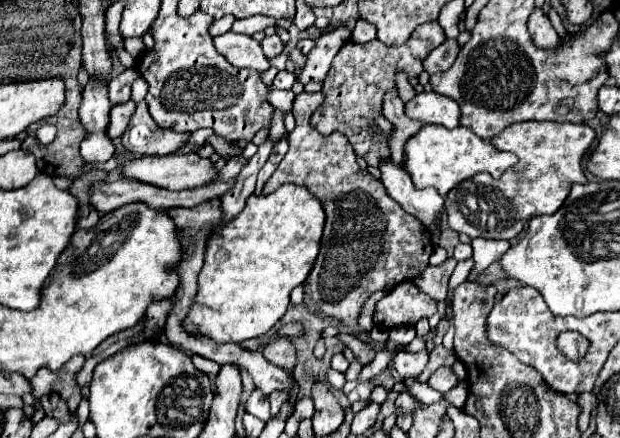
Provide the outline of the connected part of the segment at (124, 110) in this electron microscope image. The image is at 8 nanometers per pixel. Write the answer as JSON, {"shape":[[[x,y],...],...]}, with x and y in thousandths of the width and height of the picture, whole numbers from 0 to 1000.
{"shape":[[[206,228],[200,237],[181,242],[181,251],[177,251],[177,288],[174,288],[174,311],[177,315],[187,315],[187,311],[200,306],[216,251],[219,251],[219,233],[216,228]]]}

